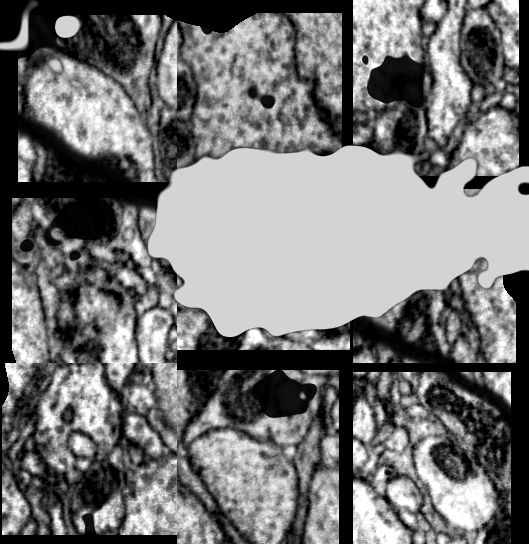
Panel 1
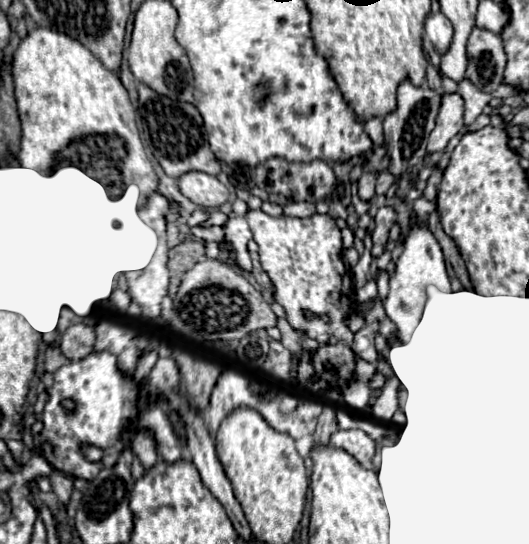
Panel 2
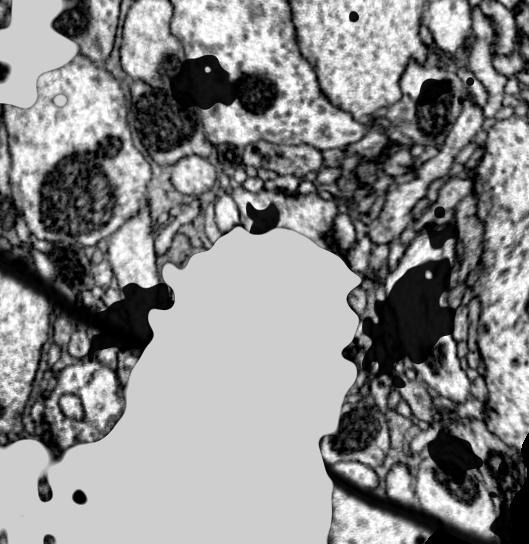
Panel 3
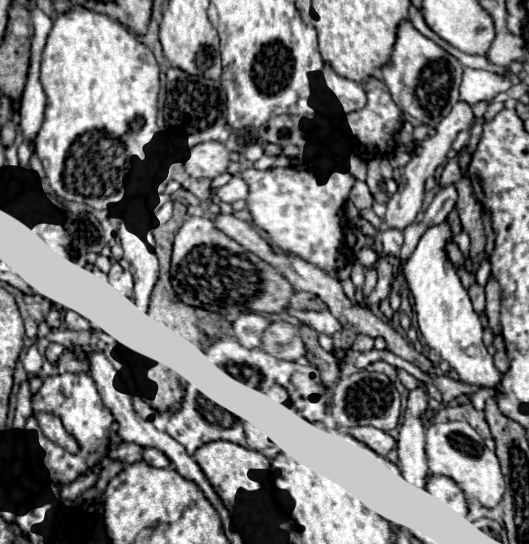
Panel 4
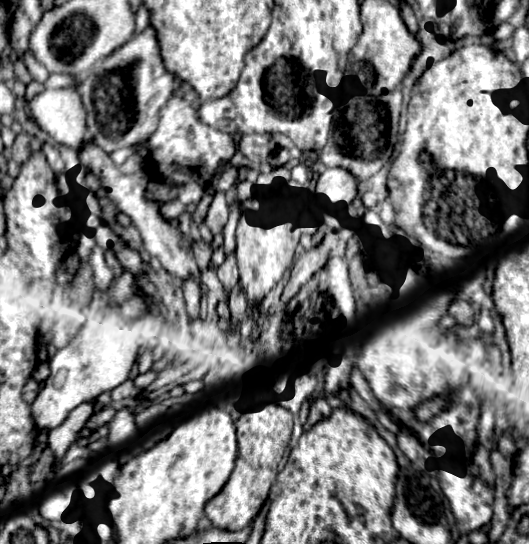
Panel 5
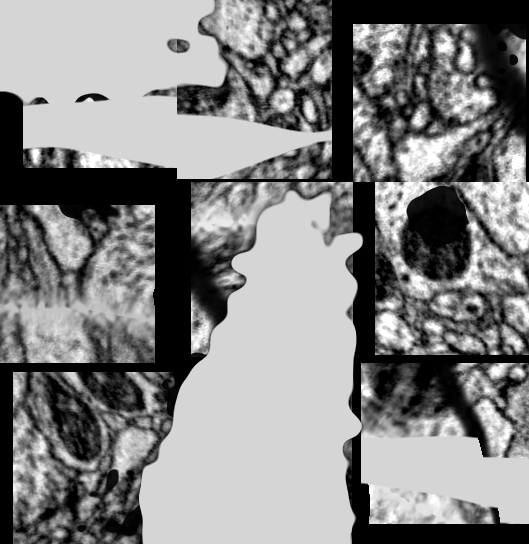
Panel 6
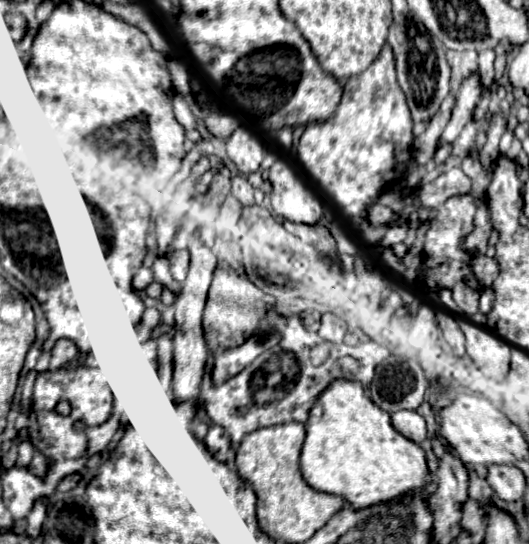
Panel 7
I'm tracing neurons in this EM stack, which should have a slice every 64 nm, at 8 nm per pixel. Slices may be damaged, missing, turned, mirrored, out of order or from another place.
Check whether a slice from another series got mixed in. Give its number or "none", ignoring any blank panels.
none

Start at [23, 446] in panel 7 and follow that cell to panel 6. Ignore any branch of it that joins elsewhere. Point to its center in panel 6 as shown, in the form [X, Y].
[423, 115]

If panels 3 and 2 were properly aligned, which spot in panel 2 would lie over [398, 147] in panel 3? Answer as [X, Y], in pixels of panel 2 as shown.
[385, 160]

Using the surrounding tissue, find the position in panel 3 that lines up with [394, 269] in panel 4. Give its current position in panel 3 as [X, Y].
[379, 292]

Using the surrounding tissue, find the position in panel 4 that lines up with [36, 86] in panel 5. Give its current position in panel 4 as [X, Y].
[503, 68]

